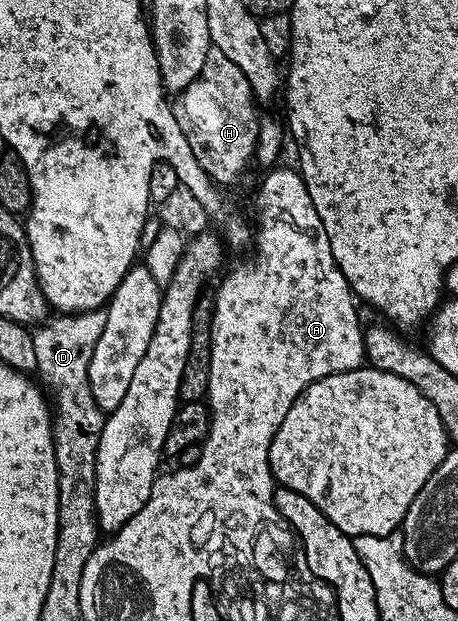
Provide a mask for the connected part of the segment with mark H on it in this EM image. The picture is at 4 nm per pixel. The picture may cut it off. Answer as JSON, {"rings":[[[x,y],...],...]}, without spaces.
{"rings":[[[212,46],[207,51],[205,66],[201,66],[201,74],[193,83],[181,93],[183,105],[177,108],[179,125],[185,135],[189,146],[193,150],[193,160],[199,163],[199,167],[207,171],[208,176],[220,186],[231,184],[253,160],[255,150],[255,133],[257,125],[261,119],[261,113],[258,112],[257,101],[251,93],[251,87],[247,84],[245,74],[241,72],[240,67],[234,64],[221,50]]]}

